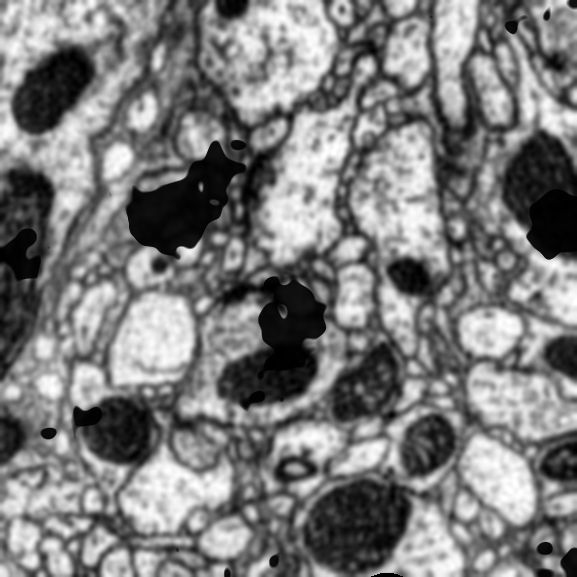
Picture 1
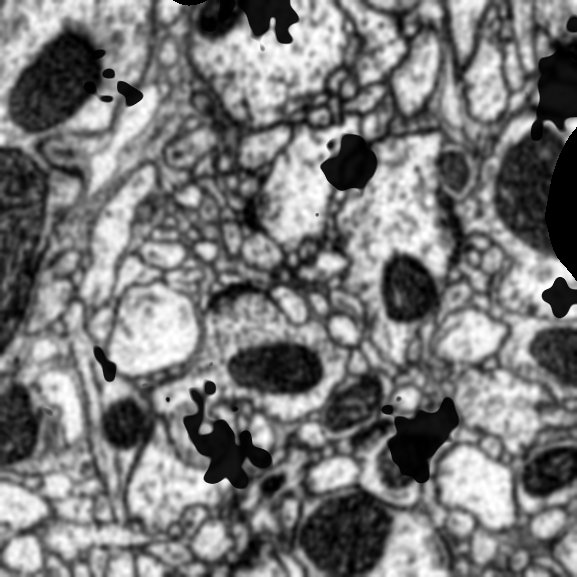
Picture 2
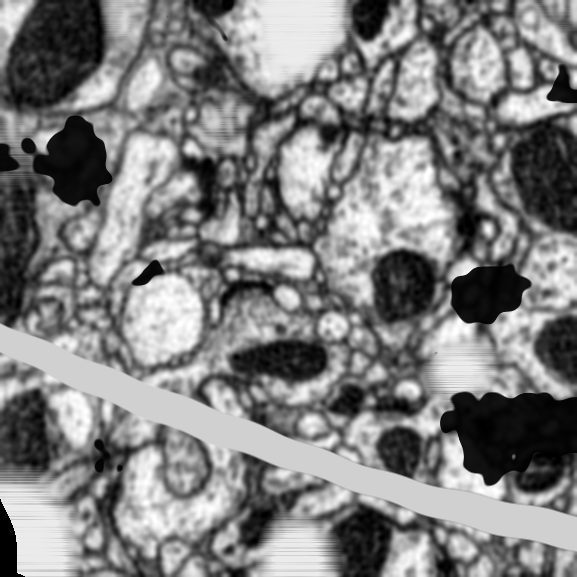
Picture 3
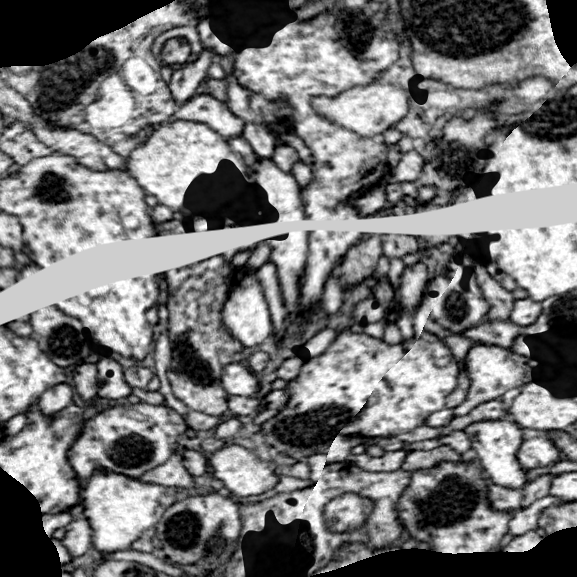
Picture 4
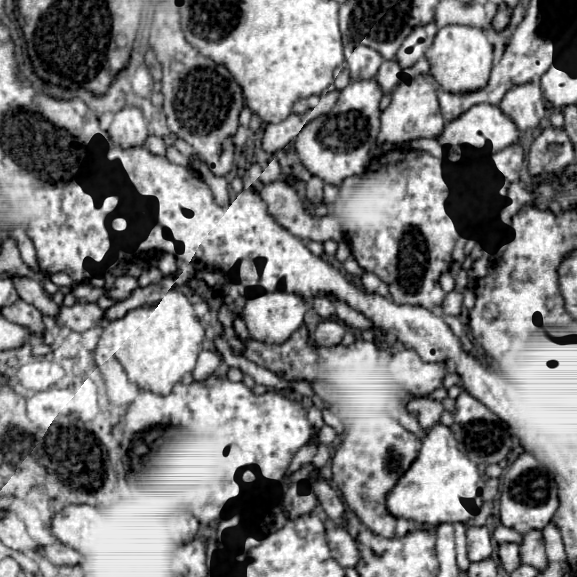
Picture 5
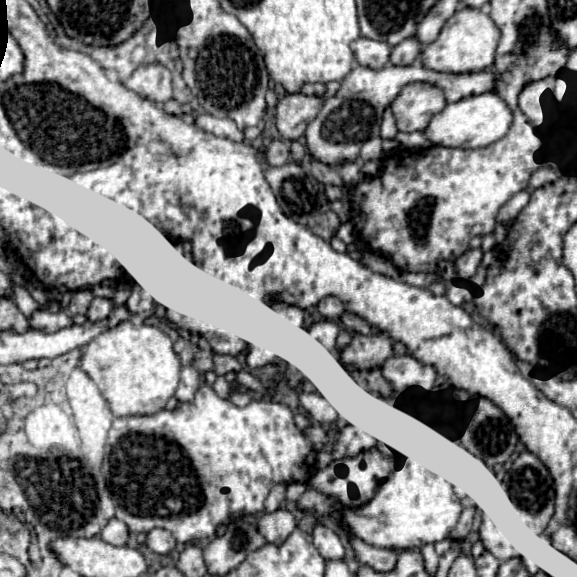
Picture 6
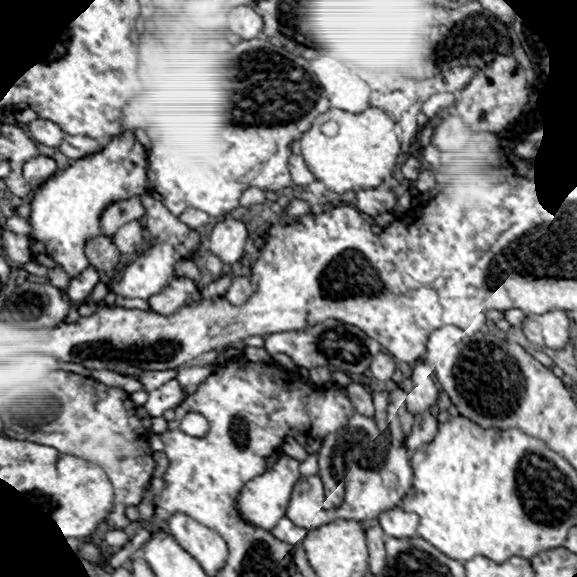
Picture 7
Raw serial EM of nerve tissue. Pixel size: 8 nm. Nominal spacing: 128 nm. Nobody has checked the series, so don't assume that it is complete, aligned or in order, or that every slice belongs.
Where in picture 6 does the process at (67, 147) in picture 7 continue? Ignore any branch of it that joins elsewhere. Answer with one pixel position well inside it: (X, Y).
(330, 545)

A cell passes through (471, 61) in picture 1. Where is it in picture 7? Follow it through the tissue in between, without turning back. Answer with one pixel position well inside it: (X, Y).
(335, 553)

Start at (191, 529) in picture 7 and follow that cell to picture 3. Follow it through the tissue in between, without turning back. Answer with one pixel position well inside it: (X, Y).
(522, 74)

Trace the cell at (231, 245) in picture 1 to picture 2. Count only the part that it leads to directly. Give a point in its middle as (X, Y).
(231, 230)

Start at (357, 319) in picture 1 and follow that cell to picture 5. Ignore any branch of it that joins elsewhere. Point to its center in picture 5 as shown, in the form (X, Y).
(330, 333)

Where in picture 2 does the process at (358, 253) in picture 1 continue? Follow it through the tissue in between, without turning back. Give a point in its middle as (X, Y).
(327, 263)

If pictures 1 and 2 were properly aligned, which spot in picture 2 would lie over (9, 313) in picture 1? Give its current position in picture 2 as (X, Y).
(10, 306)

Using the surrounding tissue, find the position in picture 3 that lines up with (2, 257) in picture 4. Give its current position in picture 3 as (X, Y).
(189, 575)

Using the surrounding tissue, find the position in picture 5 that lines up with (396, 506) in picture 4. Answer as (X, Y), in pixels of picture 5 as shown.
(550, 236)

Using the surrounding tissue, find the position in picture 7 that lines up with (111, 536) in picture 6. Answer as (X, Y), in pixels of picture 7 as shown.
(255, 19)

